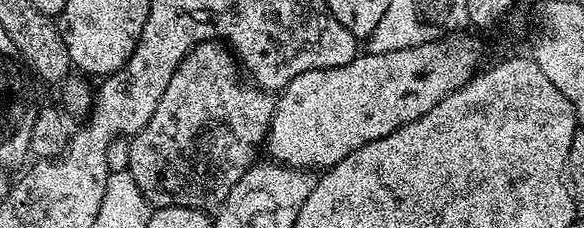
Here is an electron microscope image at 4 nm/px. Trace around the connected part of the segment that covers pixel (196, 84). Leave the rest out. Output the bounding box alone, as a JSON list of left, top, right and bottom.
[128,39,276,211]

